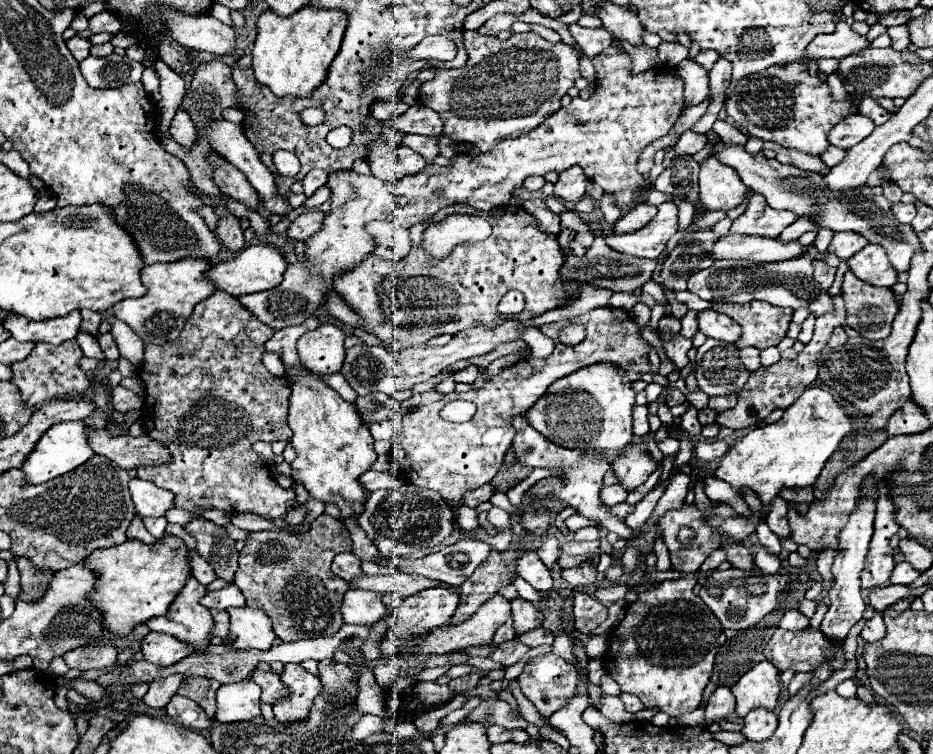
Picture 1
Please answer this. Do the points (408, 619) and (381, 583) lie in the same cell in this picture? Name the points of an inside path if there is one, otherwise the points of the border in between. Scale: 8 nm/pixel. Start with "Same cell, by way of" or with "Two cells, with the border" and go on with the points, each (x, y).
Two cells, with the border (404, 599), (408, 598), (409, 596), (417, 594), (417, 592), (426, 590), (427, 588), (440, 586), (441, 584)

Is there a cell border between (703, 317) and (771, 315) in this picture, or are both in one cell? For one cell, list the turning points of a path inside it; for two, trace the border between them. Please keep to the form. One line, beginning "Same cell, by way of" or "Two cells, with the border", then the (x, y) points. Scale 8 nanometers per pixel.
Two cells, with the border (711, 309), (715, 310), (715, 312), (726, 314), (739, 323), (741, 337), (733, 344)

